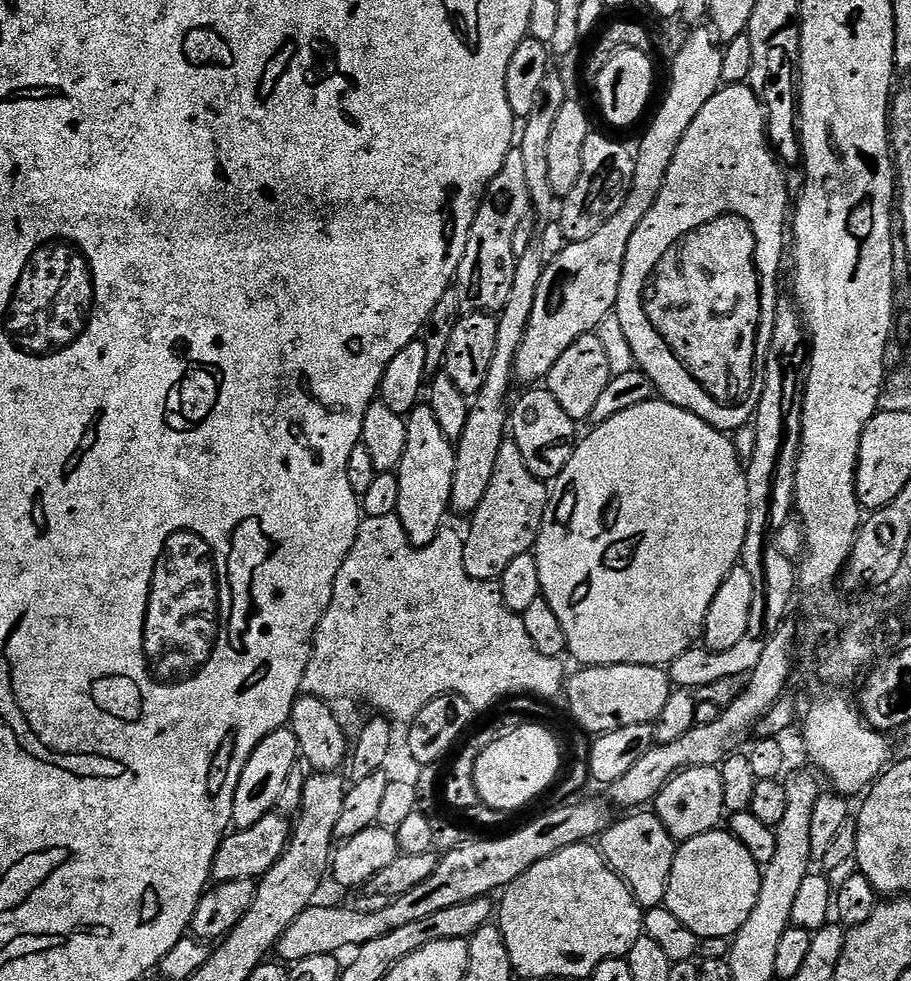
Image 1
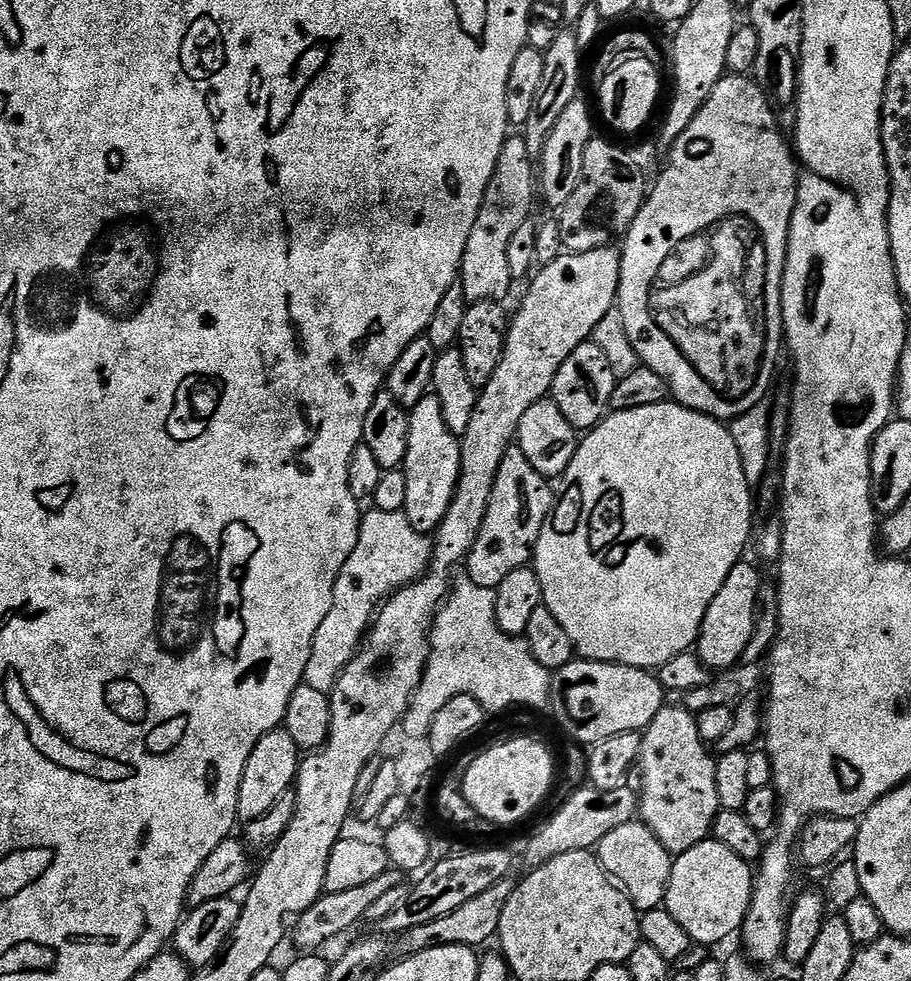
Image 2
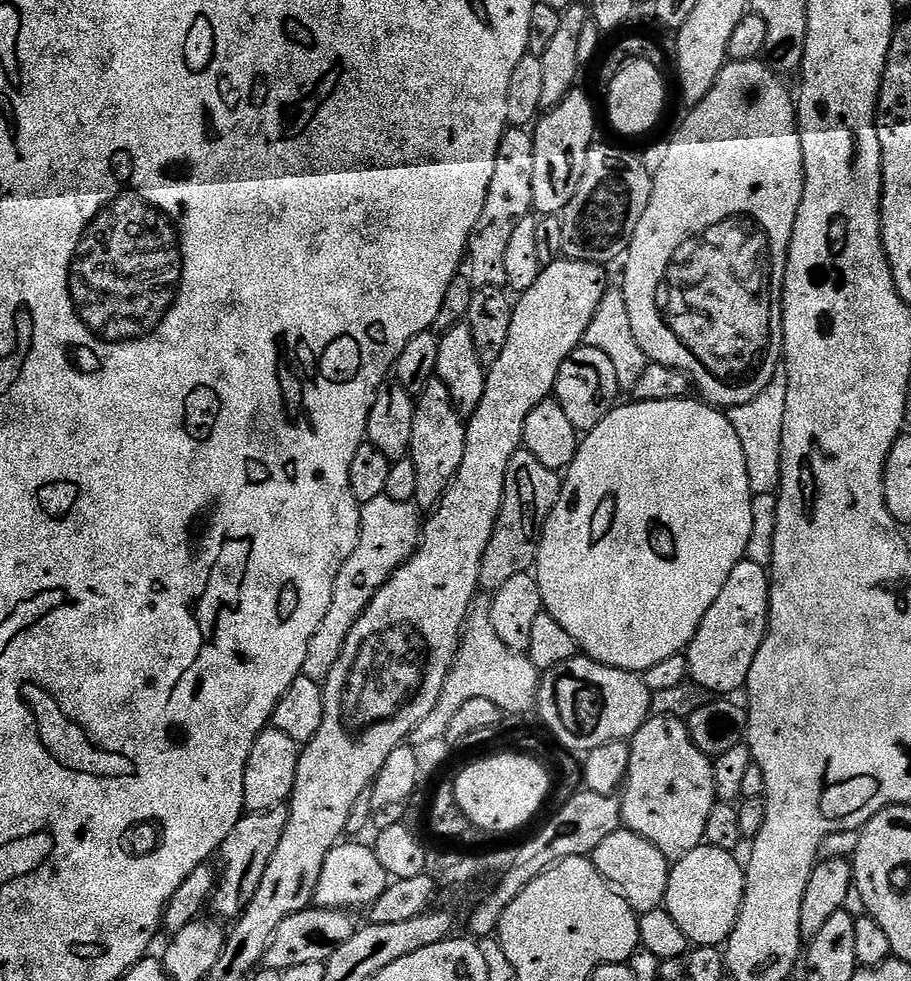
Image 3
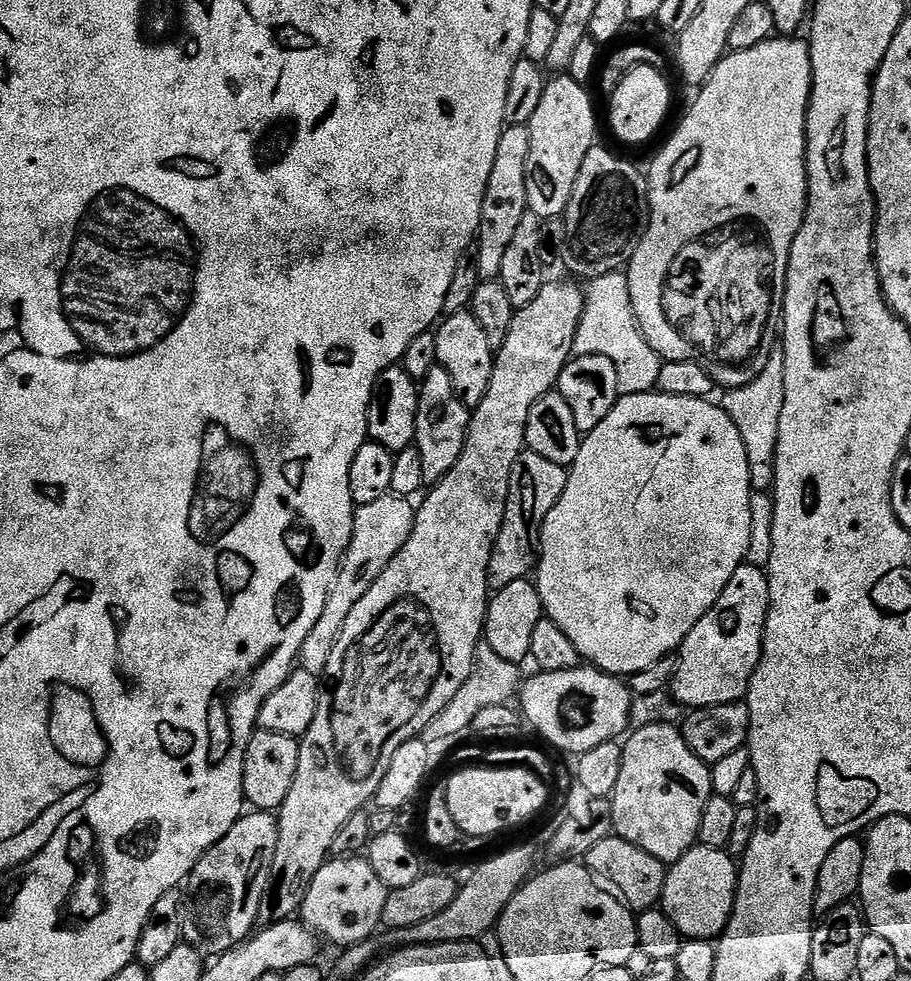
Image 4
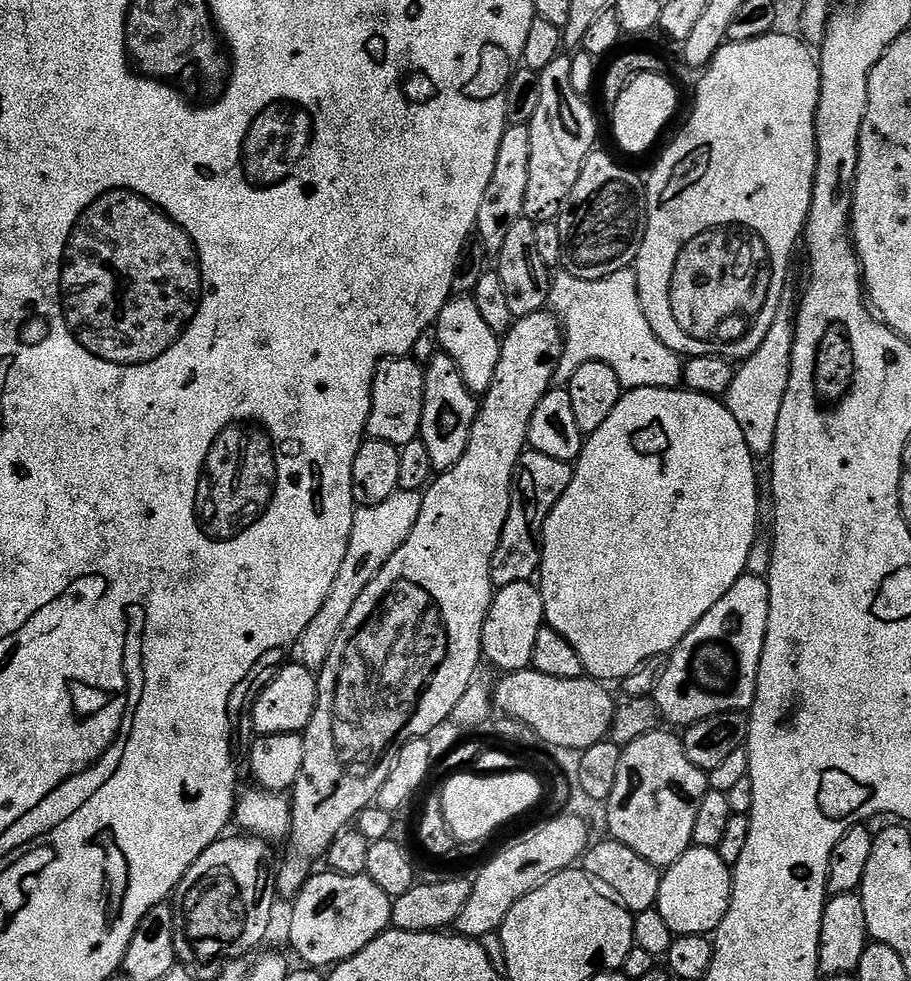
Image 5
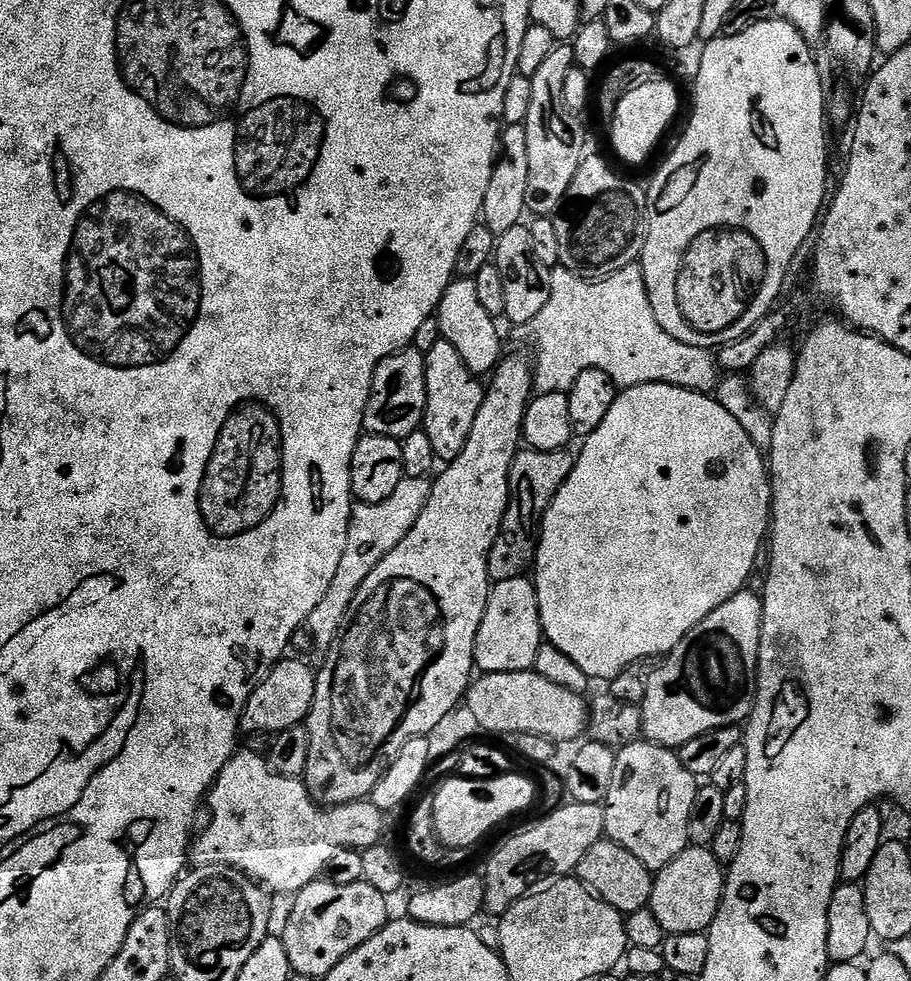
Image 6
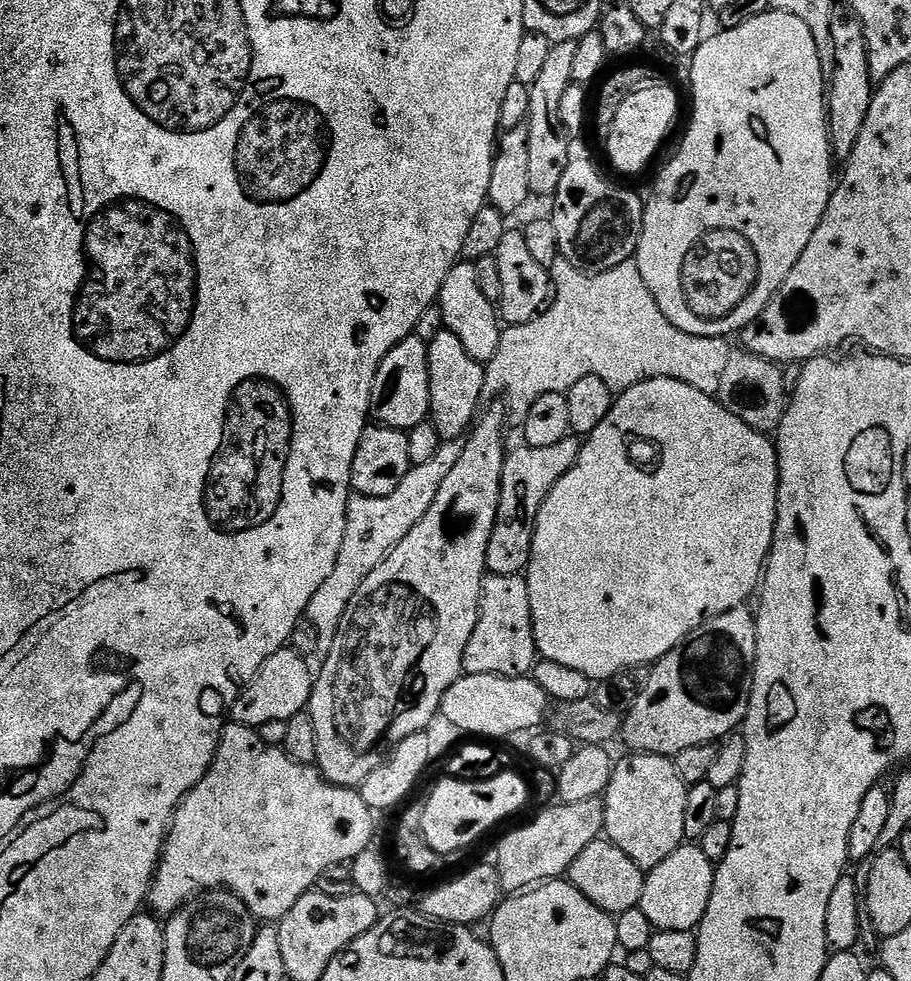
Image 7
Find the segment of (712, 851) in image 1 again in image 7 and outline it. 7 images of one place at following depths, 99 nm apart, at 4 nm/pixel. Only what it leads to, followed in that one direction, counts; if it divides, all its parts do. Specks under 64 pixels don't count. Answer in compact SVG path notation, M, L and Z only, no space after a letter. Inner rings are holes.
M692 842L681 844L666 862L654 866L644 877L640 909L650 918L653 929L662 932L690 932L699 929L712 897L716 873L706 854Z

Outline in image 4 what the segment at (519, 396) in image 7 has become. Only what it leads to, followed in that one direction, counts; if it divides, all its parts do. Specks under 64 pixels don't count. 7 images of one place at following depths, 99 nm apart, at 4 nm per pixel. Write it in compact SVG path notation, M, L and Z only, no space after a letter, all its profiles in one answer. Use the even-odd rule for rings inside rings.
M623 271L589 279L584 293L584 309L572 347L578 356L598 354L614 362L618 370L618 386L621 396L651 392L656 388L660 365L659 354L646 342L636 321L634 306L630 302L630 286Z

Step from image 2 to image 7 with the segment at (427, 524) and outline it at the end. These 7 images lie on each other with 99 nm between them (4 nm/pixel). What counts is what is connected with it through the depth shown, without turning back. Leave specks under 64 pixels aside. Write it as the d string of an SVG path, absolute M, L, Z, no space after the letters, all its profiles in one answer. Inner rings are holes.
M447 330L427 341L427 346L428 373L430 374L430 423L438 430L441 441L460 440L473 427L474 421L477 419L476 407L480 404L480 396L485 395L485 365L470 358L470 354L466 354L466 349L462 347L462 341L453 332Z

